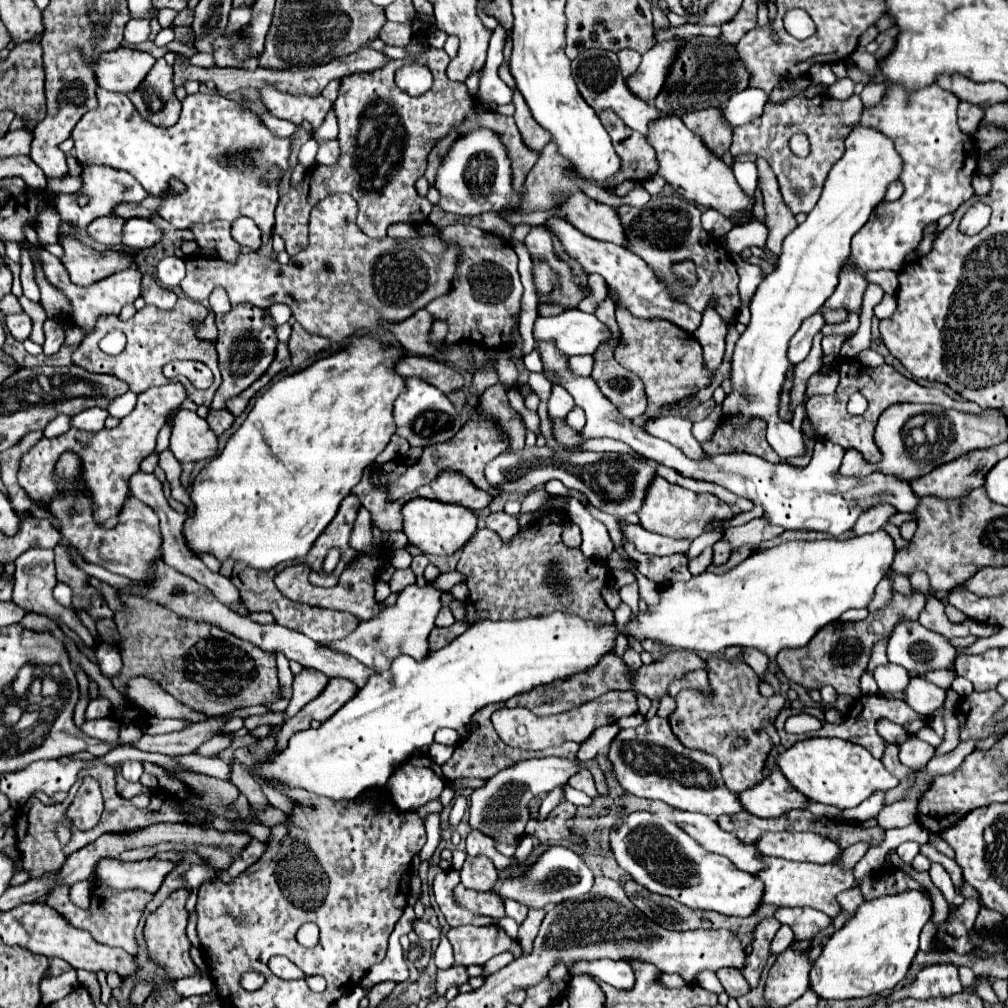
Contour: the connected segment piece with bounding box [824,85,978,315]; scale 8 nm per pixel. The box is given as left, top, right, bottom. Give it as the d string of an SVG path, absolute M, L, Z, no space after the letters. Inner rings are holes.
M930 85L914 93L906 93L904 89L888 89L884 99L870 109L864 109L862 125L870 125L874 129L880 129L884 135L892 137L896 141L896 149L904 159L904 169L902 169L902 183L904 183L904 193L898 201L882 201L868 223L854 235L852 239L852 253L842 265L838 273L838 287L836 291L828 297L824 303L826 309L846 309L850 313L860 315L862 313L862 295L868 287L866 273L876 271L876 269L892 269L898 271L904 265L904 257L922 241L922 229L938 221L946 213L954 213L964 201L968 201L974 195L972 189L972 173L976 171L976 149L974 149L974 139L958 129L956 123L956 109L958 109L960 99L956 99L950 91Z

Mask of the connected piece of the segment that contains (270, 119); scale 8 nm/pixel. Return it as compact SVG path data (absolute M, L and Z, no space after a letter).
M264 113L264 115L262 115L262 121L264 121L264 125L266 125L276 137L290 137L290 135L294 135L294 131L296 131L296 125L294 125L294 123L276 119L276 117L270 115L270 113Z

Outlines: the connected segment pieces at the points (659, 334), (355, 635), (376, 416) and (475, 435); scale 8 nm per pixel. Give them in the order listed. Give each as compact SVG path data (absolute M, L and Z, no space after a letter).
M616 309L616 321L622 331L622 341L614 353L614 359L644 383L648 417L658 415L662 405L672 405L682 397L694 395L710 383L710 375L704 369L700 343L696 343L696 339L678 325L668 321L644 321L632 317L628 309Z
M410 585L398 595L398 603L394 607L382 609L376 617L358 625L348 637L344 637L340 641L330 641L326 645L340 651L340 653L360 659L376 673L386 673L392 667L392 661L402 653L410 655L418 661L422 661L430 653L428 635L436 627L434 621L436 621L440 607L442 607L440 605L440 591L436 591L432 585L426 585L426 587Z
M356 339L350 343L348 349L336 353L336 355L330 355L326 359L318 359L316 363L312 363L310 367L294 373L294 375L288 375L288 377L282 377L280 381L276 381L266 393L262 393L254 407L250 409L248 417L244 419L244 423L236 429L236 433L228 439L224 451L216 457L212 457L206 467L198 473L198 477L194 479L192 483L192 489L190 489L190 499L194 503L194 511L190 515L186 515L186 521L184 521L184 539L186 539L186 545L188 549L200 557L200 555L214 555L218 561L242 561L258 571L268 571L268 569L274 569L278 563L284 563L284 561L292 561L292 559L304 559L308 555L308 551L312 549L312 545L316 543L316 539L320 537L320 533L328 527L328 523L334 519L342 499L346 495L350 495L352 487L360 481L362 477L362 471L366 465L370 465L378 453L388 445L396 425L394 425L394 419L392 419L392 401L404 391L404 379L400 375L396 375L392 371L392 365L394 361L400 357L402 353L396 349L396 347L386 347L382 345L380 341L376 339Z
M474 413L474 415L470 415L468 423L466 423L450 441L436 443L436 445L428 445L428 447L424 449L422 457L420 457L414 465L410 465L410 469L392 485L388 499L392 501L392 499L404 497L406 493L414 491L416 487L422 487L422 485L430 483L430 481L432 481L440 471L444 471L444 469L458 471L458 473L466 475L478 489L486 489L490 495L496 495L496 491L490 489L490 485L488 485L488 481L486 481L486 477L484 477L484 465L486 465L488 461L492 461L492 459L494 459L498 453L502 453L502 451L506 451L506 441L504 441L504 437L496 435L494 423L488 421L486 417Z

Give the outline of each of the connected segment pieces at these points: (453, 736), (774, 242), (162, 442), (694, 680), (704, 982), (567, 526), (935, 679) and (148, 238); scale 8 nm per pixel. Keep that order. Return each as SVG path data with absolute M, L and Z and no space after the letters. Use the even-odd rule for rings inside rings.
M438 729L434 735L436 743L444 743L444 745L456 745L458 743L458 731L454 733L454 729Z
M756 159L756 167L758 167L758 185L762 191L764 209L766 209L764 223L770 229L766 247L770 251L774 251L776 255L780 255L780 249L782 249L786 235L792 233L792 229L796 229L798 223L794 219L794 213L782 201L782 193L780 193L780 187L778 187L778 181L774 177L772 167L764 159Z
M165 423L162 429L159 431L156 439L156 447L154 451L161 453L164 449L169 447L169 440L171 435L171 427L168 423Z
M702 669L696 670L688 673L684 679L673 681L669 687L669 694L676 698L679 690L688 688L694 688L696 691L702 691L702 693L712 693L707 672Z
M704 971L704 973L700 973L700 977L696 978L696 983L702 985L704 989L716 993L716 995L720 995L720 993L724 991L724 987L722 987L722 983L718 981L718 977L716 977L714 971Z
M564 521L564 523L562 523L562 539L564 539L566 545L570 545L570 547L578 547L580 541L582 541L578 525L572 523L572 521Z
M948 669L948 671L932 671L932 673L926 673L926 679L932 681L932 683L936 683L942 689L948 689L952 685L952 681L956 679L956 671L954 669Z
M126 219L124 229L122 229L122 245L130 249L144 249L152 247L162 239L162 231L154 227L152 221L148 219Z

